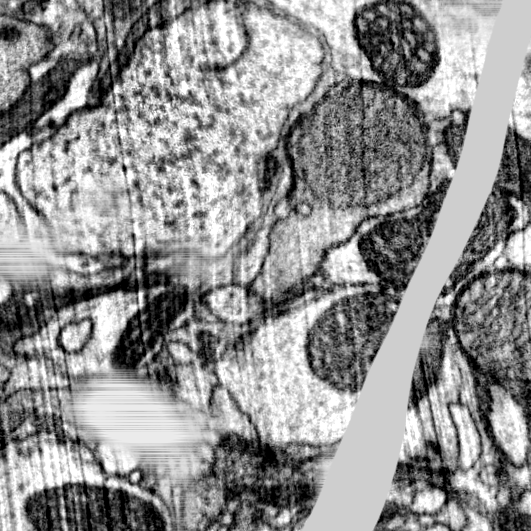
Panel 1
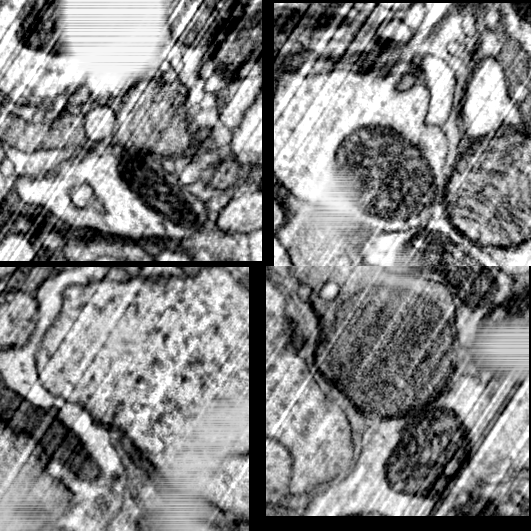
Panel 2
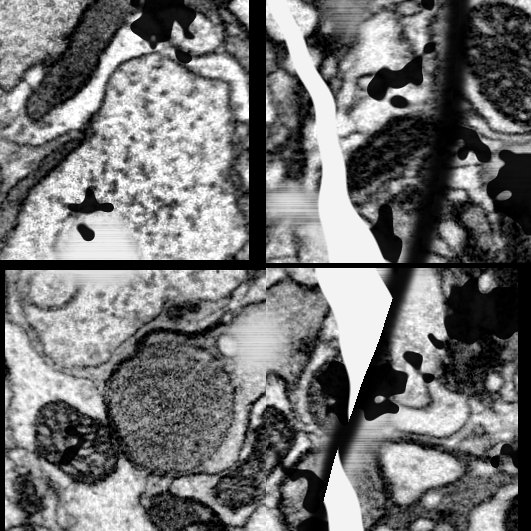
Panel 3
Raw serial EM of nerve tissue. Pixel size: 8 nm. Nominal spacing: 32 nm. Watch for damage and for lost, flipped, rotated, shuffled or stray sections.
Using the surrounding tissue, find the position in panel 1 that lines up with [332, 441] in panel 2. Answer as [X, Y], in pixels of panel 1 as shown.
[296, 62]

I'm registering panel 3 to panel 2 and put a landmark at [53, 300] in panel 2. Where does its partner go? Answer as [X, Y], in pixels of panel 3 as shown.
[213, 71]

